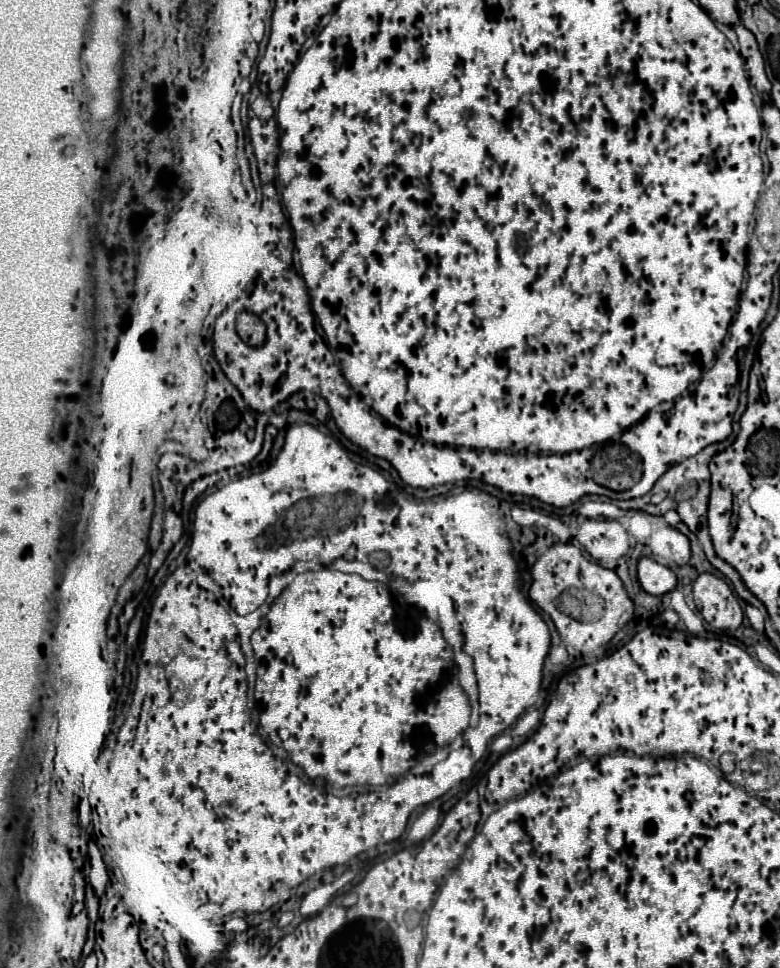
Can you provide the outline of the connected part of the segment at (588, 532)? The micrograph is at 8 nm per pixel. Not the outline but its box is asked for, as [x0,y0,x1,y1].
[577,520,629,560]

